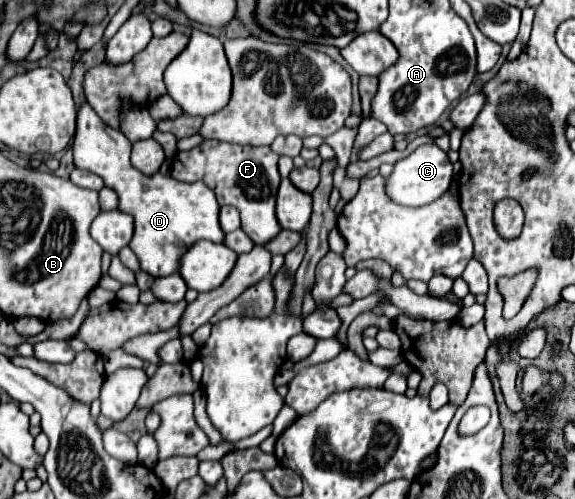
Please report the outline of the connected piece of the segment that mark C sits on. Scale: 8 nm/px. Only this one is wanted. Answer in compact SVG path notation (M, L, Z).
M434 143L420 145L416 151L412 151L406 159L398 161L394 165L392 175L386 179L386 191L390 193L390 199L394 199L400 205L426 205L436 201L440 195L444 195L452 183L452 163L448 155Z

